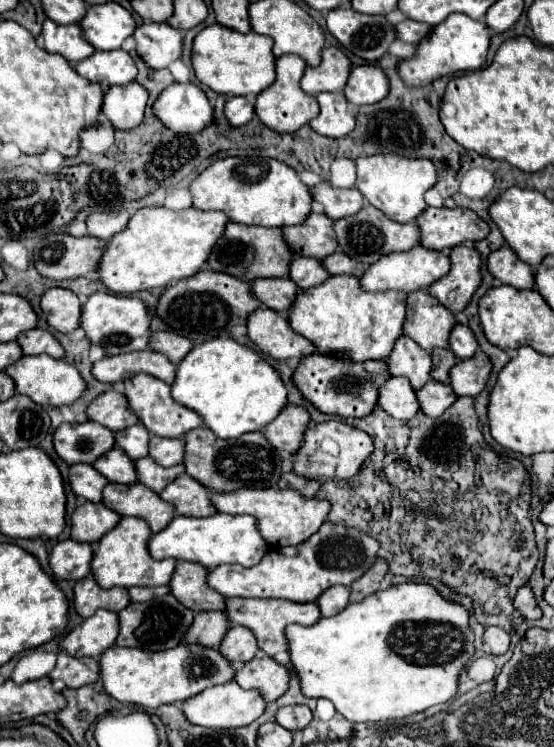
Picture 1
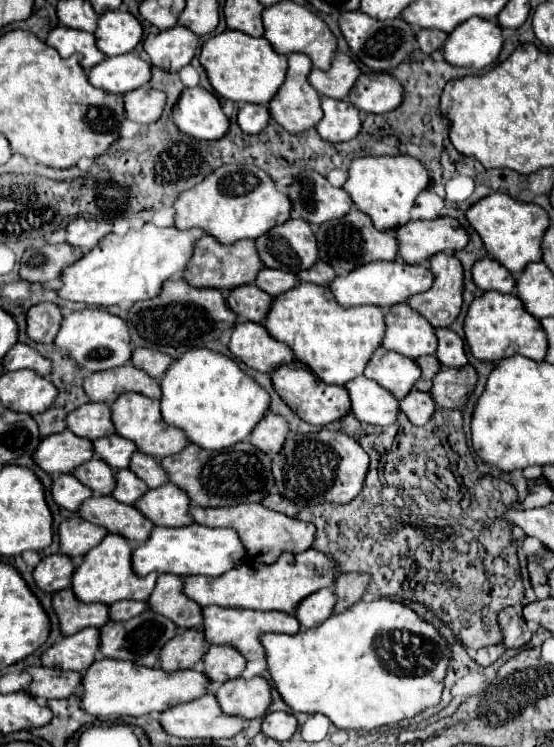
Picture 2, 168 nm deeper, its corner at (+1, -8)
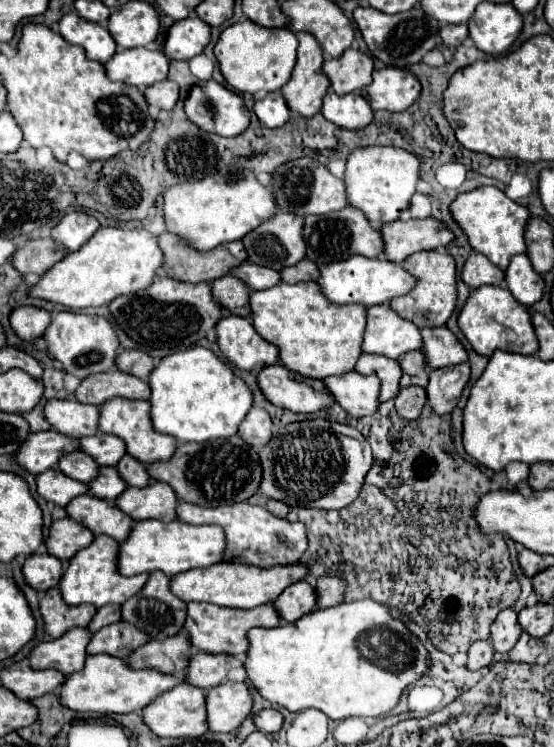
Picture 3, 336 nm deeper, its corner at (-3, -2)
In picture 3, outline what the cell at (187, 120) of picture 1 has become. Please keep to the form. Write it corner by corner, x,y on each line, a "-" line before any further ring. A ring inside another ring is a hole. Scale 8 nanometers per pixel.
208,80
192,86
188,98
184,100
184,112
190,118
190,122
194,122
200,130
206,130
218,136
238,136
250,124
250,112
246,110
242,96
224,88
216,80

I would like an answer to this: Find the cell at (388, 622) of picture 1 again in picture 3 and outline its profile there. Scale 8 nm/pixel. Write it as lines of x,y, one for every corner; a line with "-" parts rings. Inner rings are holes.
372,598
342,602
332,608
316,610
294,624
282,624
278,628
254,628
248,632
248,642
250,650
244,664
248,680
266,700
276,702
290,712
316,708
332,720
344,720
350,716
378,718
388,714
392,708
396,708
408,684
422,678
422,674
430,668
430,656
420,638
408,630
404,620
394,618
388,606

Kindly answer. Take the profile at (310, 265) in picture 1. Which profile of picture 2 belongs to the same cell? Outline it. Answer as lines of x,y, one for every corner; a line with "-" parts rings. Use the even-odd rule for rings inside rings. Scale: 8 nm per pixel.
262,268
254,280
254,284
268,292
270,296
278,296
290,288
294,288
298,284
298,278
294,274
288,272
278,272
278,270
270,270
270,268

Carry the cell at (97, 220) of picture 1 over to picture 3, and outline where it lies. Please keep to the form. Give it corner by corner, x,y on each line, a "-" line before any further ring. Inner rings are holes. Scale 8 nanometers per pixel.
82,212
66,214
58,226
52,228
52,238
66,250
76,252
84,242
88,242
94,232
100,228
100,222
94,216

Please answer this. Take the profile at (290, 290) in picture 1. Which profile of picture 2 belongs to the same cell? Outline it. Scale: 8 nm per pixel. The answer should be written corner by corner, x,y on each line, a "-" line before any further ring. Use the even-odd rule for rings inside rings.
246,284
240,288
232,288
232,292
226,298
226,304
238,316
238,320
262,322
272,300
274,296
268,296
254,284

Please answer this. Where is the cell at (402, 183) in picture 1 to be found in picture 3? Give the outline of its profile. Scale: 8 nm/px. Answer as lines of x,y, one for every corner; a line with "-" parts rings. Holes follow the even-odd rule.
394,146
356,148
346,160
344,182
346,182
348,202
360,208
374,228
398,220
400,214
408,210
418,180
420,180
420,158
414,158
414,154
402,148

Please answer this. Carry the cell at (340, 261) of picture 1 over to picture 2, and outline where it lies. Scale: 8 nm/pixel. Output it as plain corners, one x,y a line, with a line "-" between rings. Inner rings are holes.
316,262
312,268
302,270
296,276
298,276
298,282
314,282
314,284
320,284
320,286
328,286
330,280
334,280
336,272
326,262

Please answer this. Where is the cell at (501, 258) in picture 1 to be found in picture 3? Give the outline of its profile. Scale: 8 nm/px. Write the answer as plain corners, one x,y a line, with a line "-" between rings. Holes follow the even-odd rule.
474,252
474,254
470,254
470,258
464,264
462,280
472,288
480,288
484,284
502,286
504,284
504,272
498,266
494,266
484,254

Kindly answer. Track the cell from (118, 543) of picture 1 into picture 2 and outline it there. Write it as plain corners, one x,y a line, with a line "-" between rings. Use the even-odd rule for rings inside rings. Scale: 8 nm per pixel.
106,536
96,548
92,548
82,562
76,566
74,576
72,576
72,592
74,596
84,602
84,604
92,604
92,602
102,602
102,604
114,604
118,600
148,600
150,592
154,590
154,580
158,578
158,574
148,574
144,578
138,578
132,572
132,546
126,544
126,540
122,540
122,536

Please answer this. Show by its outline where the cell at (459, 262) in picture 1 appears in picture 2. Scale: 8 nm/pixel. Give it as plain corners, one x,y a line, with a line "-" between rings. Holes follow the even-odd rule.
442,252
430,256
430,272
434,274
430,290
412,296
406,302
412,310
422,314
432,328
448,328
460,314
462,306
462,264
454,254

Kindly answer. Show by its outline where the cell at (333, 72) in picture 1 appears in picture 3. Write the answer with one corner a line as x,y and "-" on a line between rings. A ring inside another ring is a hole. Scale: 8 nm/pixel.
348,48
340,58
324,60
322,64
322,72
330,80
330,90
336,94
358,92
372,82
372,70
372,56
354,48

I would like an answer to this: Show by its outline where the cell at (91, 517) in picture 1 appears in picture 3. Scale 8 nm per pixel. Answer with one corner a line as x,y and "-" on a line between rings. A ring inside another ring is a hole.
72,518
54,520
50,526
50,538
46,542
48,552
60,560
70,560
78,550
90,546
94,534
86,530
82,524
74,522

